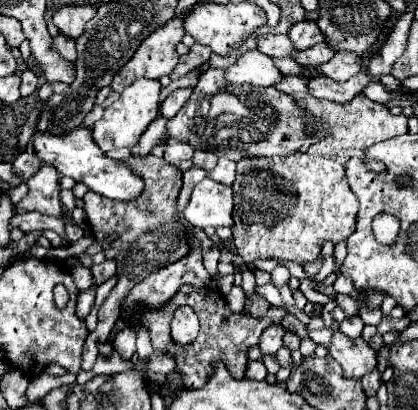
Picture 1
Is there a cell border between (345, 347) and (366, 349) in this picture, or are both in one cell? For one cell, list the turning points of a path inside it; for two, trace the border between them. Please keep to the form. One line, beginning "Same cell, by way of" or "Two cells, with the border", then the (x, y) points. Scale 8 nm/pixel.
Same cell, by way of (363, 355)

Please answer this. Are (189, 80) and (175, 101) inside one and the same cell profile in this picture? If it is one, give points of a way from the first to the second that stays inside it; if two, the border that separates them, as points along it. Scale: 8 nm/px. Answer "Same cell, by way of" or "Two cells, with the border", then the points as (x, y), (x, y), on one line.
Two cells, with the border (160, 108), (164, 103), (164, 100), (166, 100), (166, 98), (172, 92), (174, 92), (174, 90), (179, 90), (180, 88), (193, 89)

